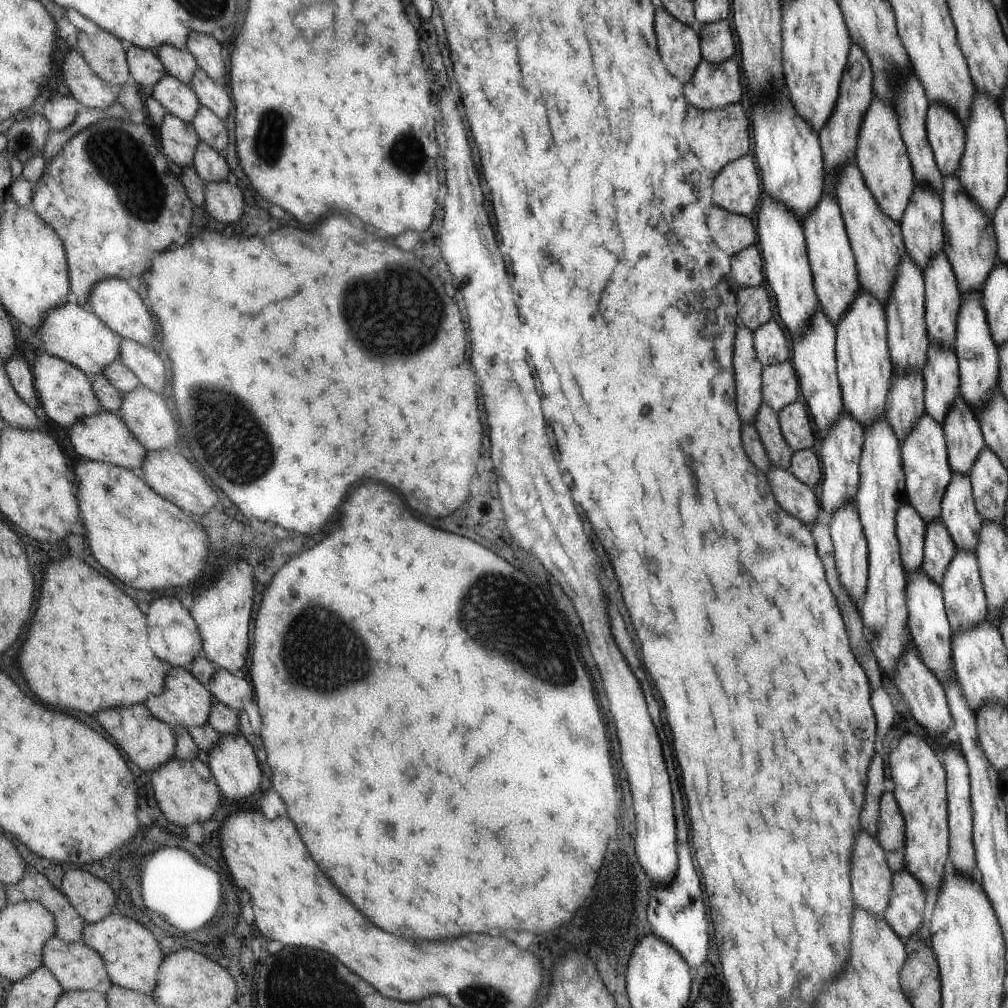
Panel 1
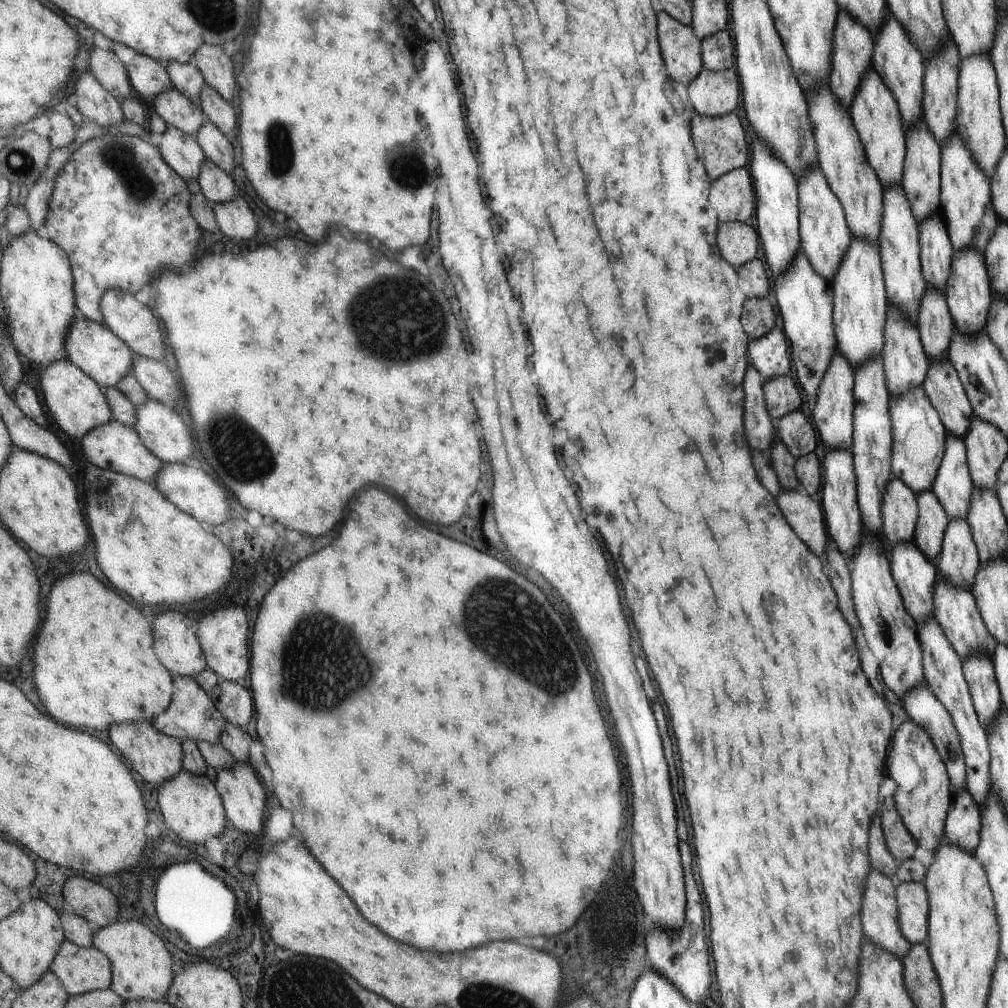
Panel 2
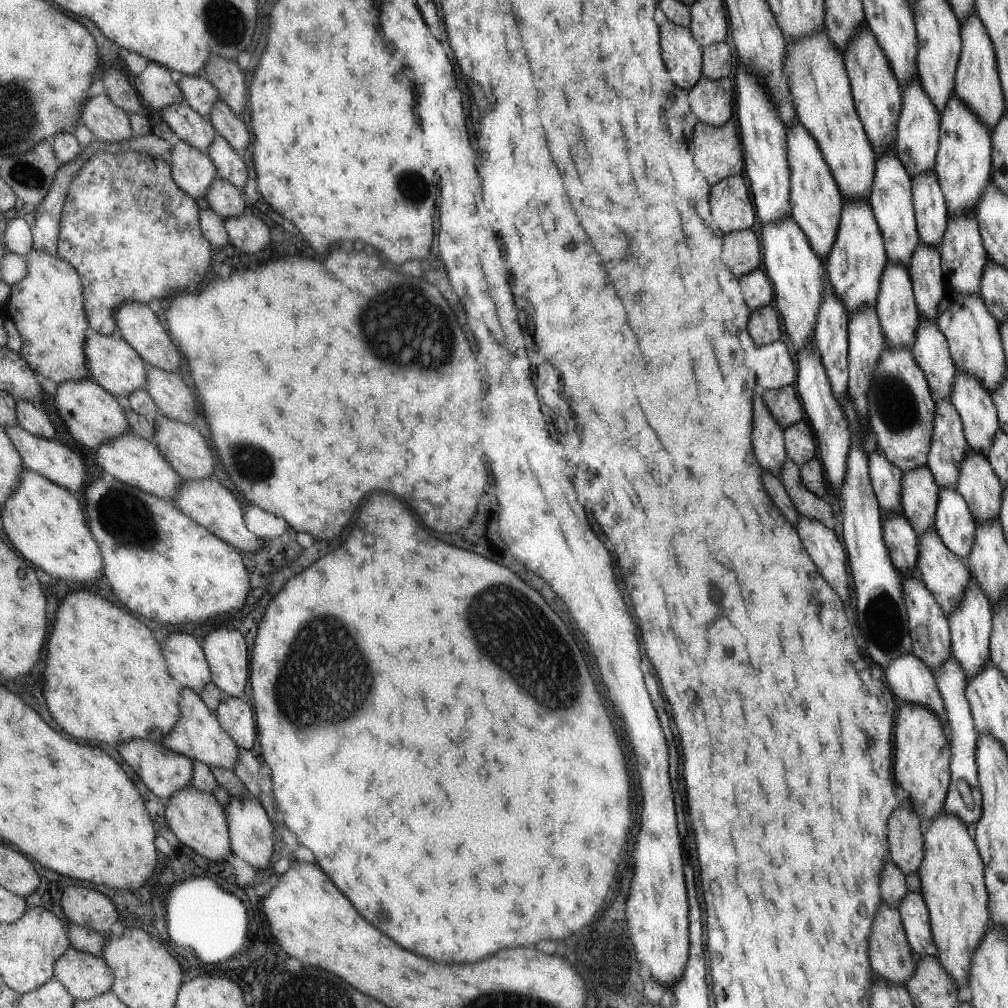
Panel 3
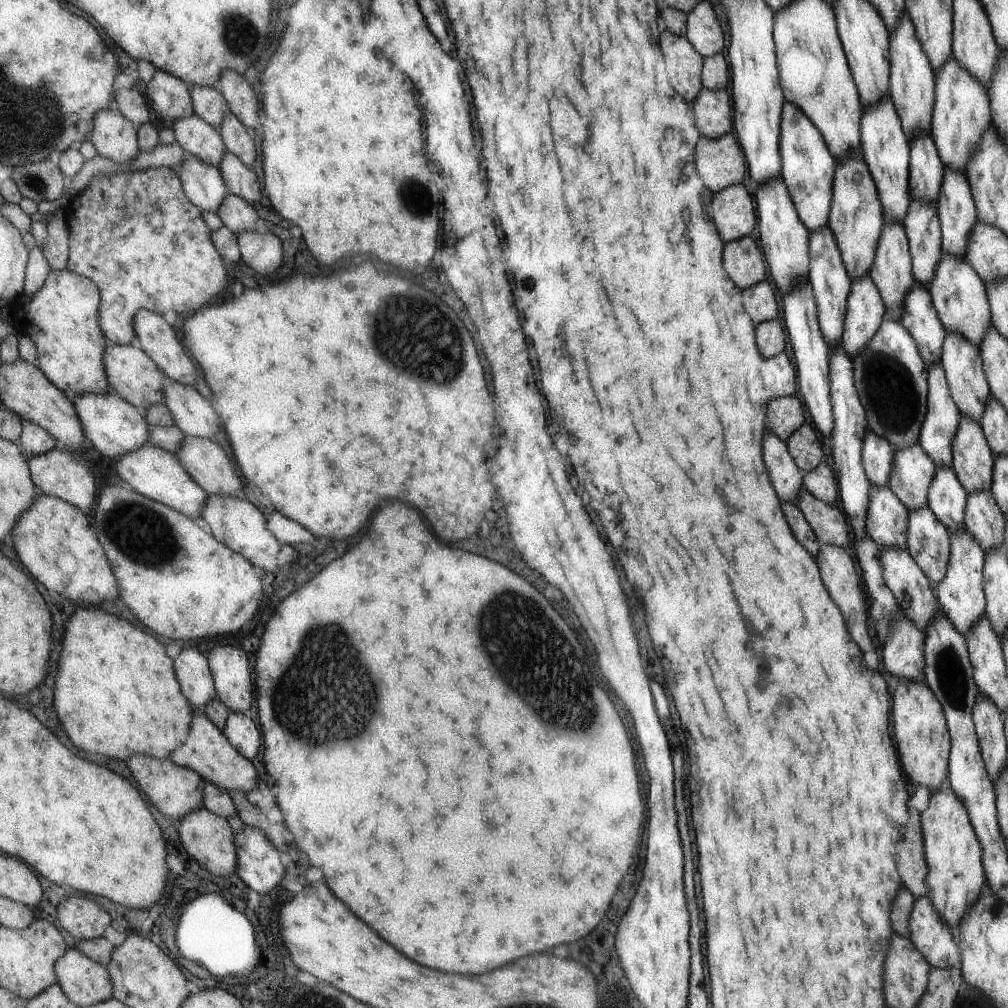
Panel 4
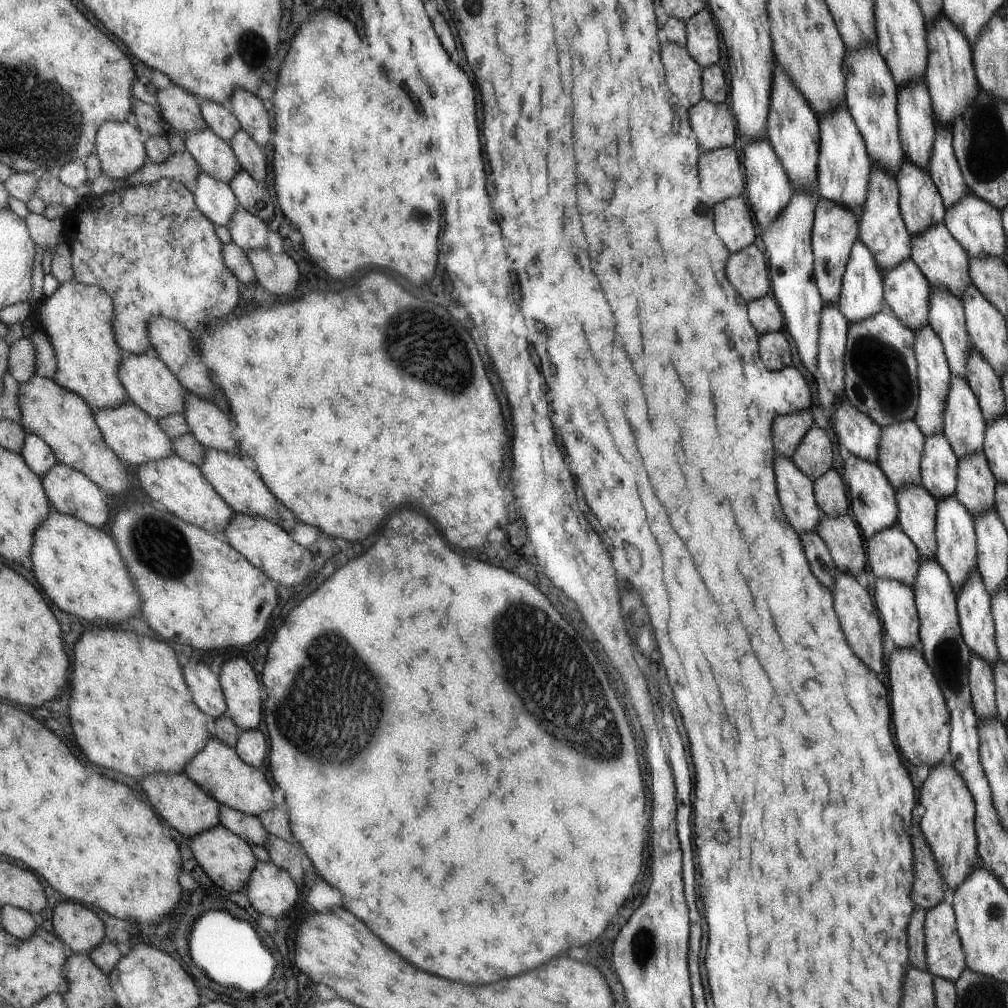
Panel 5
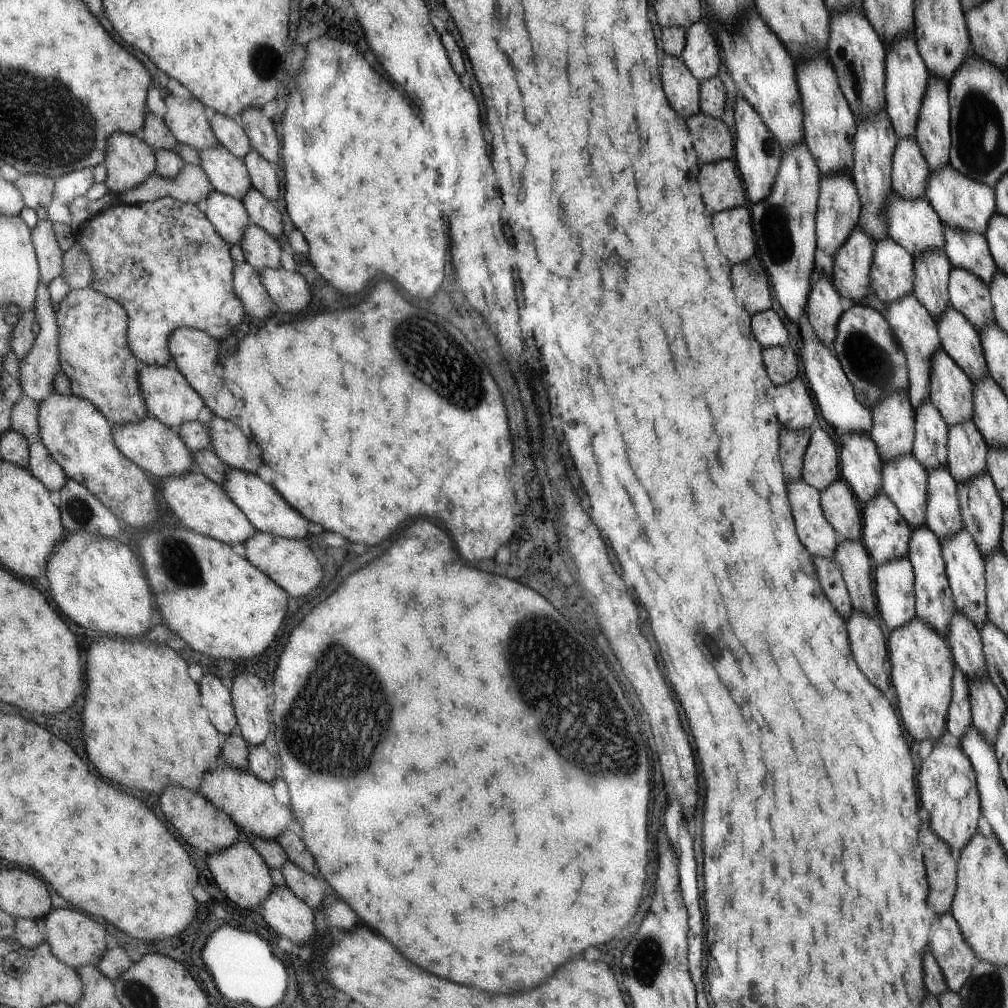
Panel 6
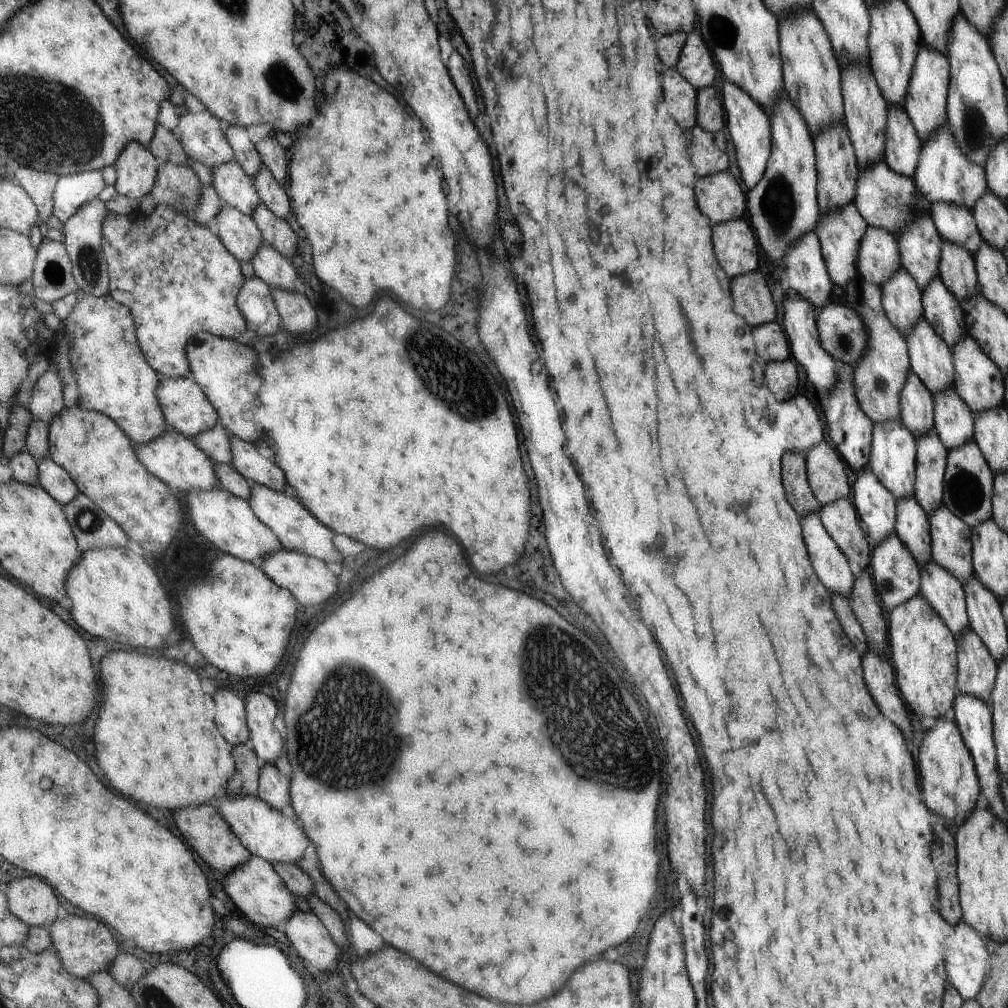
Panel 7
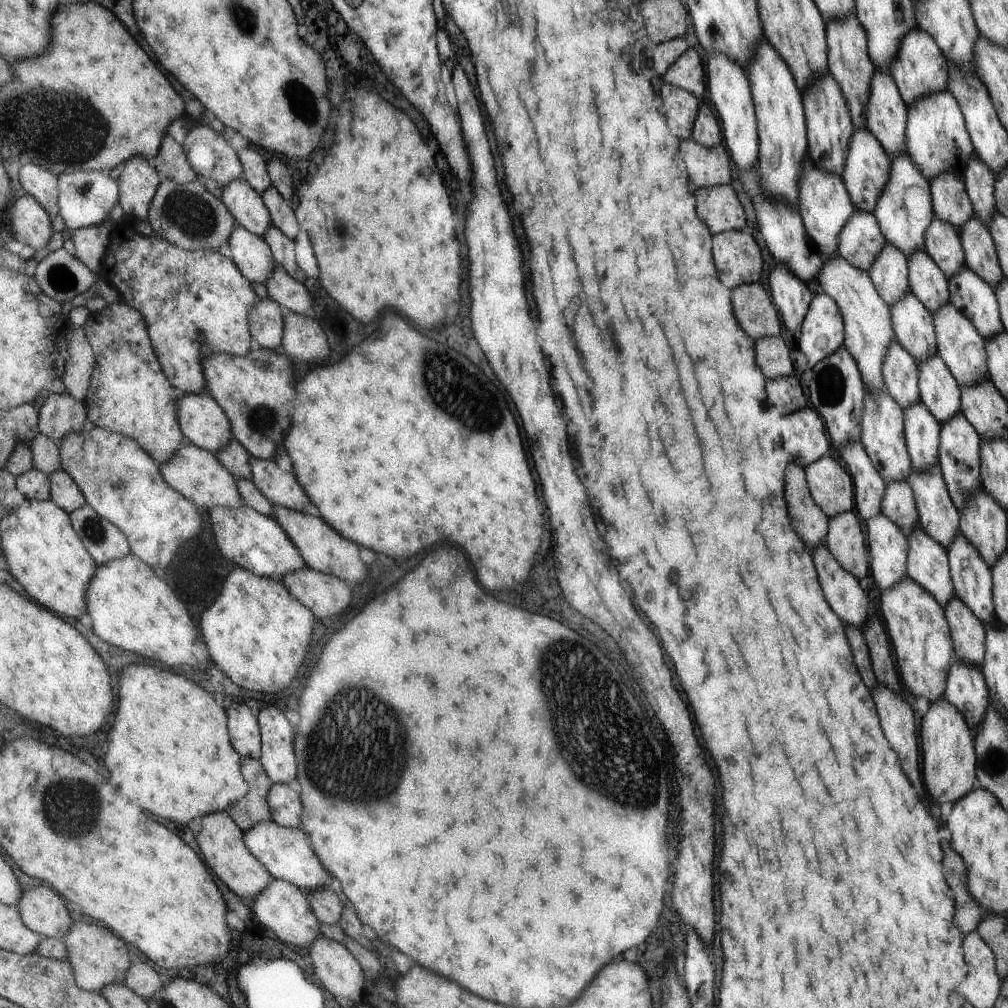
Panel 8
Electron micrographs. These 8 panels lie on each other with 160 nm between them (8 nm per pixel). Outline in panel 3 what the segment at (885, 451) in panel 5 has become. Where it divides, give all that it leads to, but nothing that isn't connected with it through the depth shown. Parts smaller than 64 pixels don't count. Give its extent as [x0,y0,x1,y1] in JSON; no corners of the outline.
[902,466,938,535]

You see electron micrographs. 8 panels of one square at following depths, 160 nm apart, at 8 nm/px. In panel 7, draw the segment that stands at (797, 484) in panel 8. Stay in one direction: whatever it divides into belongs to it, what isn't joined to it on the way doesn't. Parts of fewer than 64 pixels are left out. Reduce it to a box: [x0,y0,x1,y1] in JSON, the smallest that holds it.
[783,452,822,518]

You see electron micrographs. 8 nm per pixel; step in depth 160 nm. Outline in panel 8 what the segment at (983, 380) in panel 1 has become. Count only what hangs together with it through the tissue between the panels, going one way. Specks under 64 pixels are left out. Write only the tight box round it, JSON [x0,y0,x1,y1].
[889,26,949,106]

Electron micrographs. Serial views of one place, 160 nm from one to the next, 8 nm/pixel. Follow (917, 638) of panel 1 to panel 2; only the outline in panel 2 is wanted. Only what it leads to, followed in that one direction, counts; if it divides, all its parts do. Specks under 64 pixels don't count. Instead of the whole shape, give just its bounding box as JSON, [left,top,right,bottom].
[889,540,938,630]

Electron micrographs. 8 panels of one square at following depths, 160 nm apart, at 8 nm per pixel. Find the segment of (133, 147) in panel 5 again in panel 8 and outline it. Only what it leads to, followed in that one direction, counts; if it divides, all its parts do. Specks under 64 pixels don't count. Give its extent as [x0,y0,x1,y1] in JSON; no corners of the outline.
[118,155,162,221]

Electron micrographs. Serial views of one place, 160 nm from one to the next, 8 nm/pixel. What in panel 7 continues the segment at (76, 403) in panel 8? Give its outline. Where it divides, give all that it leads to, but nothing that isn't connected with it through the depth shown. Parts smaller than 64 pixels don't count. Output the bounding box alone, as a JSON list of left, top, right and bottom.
[29,363,67,425]

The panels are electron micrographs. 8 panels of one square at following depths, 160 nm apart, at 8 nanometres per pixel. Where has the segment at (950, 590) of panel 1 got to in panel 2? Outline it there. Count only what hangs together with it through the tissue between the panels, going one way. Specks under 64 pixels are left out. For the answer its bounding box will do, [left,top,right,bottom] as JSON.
[937,519,981,590]

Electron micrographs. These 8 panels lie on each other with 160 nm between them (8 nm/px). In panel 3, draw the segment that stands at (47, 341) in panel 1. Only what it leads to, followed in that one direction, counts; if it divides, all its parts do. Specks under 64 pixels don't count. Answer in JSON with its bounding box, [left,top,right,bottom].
[86,331,147,402]

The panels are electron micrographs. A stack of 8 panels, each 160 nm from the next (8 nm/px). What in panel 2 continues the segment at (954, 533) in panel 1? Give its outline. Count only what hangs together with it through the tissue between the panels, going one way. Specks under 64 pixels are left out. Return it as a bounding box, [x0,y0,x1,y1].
[930,433,973,519]

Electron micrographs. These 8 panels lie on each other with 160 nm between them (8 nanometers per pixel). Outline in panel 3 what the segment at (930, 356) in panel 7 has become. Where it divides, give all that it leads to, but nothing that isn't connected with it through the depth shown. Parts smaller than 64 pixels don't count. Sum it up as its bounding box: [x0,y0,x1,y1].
[955,449,1003,525]

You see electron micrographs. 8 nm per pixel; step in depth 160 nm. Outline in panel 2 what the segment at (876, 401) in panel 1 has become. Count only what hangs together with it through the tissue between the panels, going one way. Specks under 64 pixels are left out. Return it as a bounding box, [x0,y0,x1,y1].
[830,237,889,369]

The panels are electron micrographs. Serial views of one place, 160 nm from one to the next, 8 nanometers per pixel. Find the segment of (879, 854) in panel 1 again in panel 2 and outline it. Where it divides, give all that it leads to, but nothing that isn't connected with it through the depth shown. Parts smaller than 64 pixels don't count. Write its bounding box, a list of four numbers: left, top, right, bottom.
[863,868,910,958]

